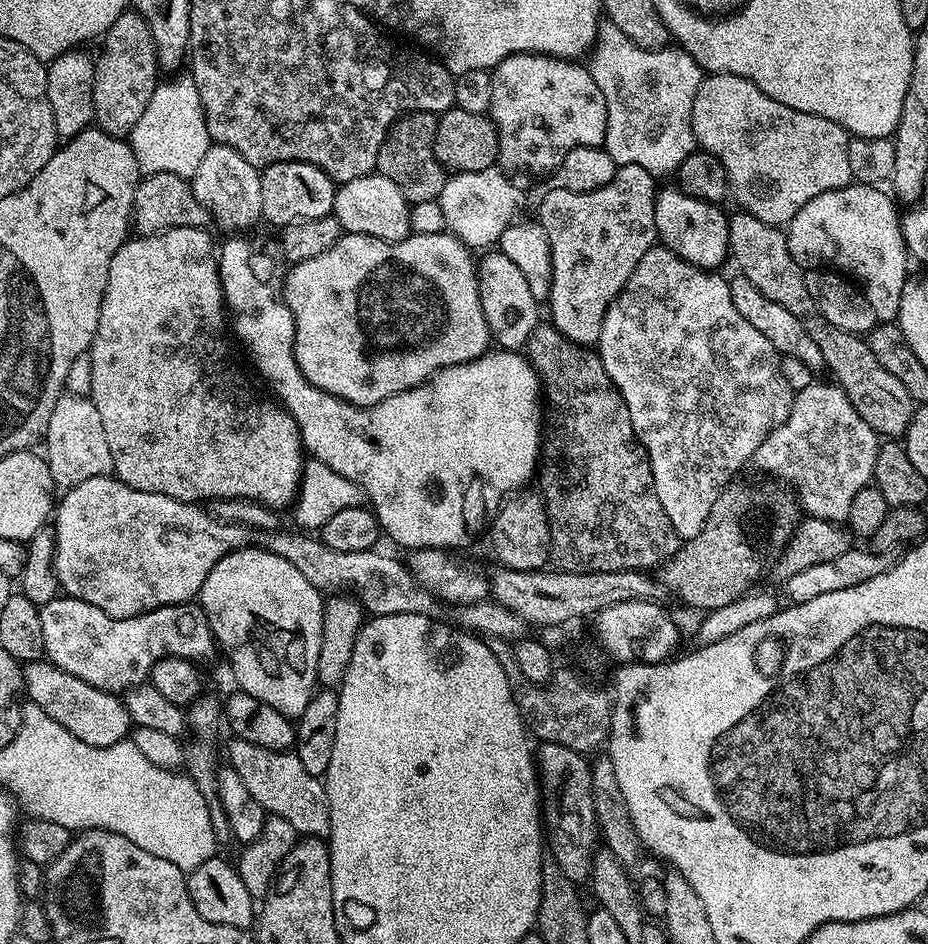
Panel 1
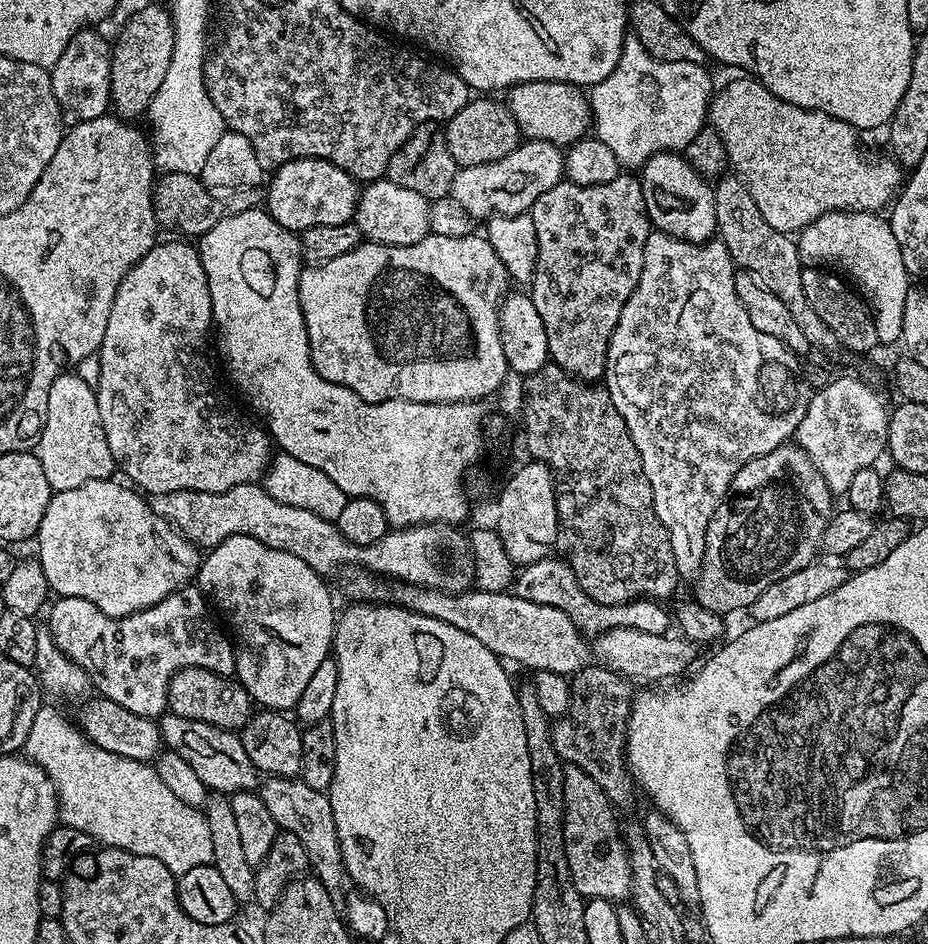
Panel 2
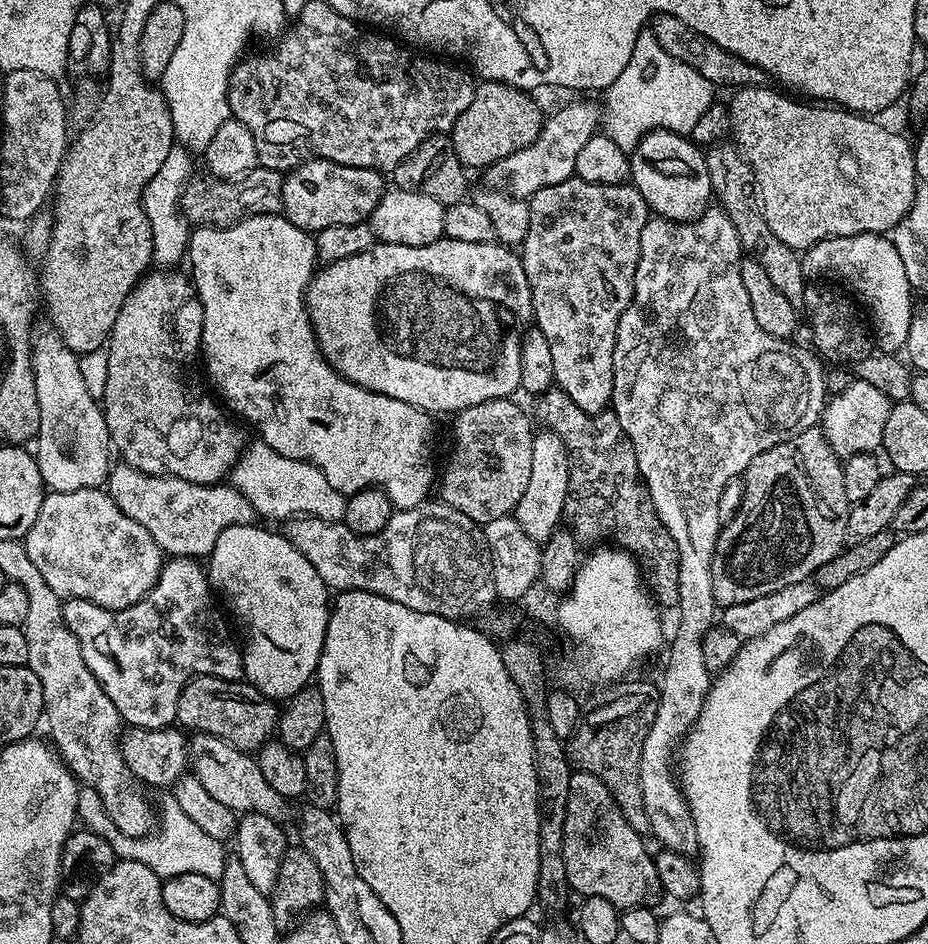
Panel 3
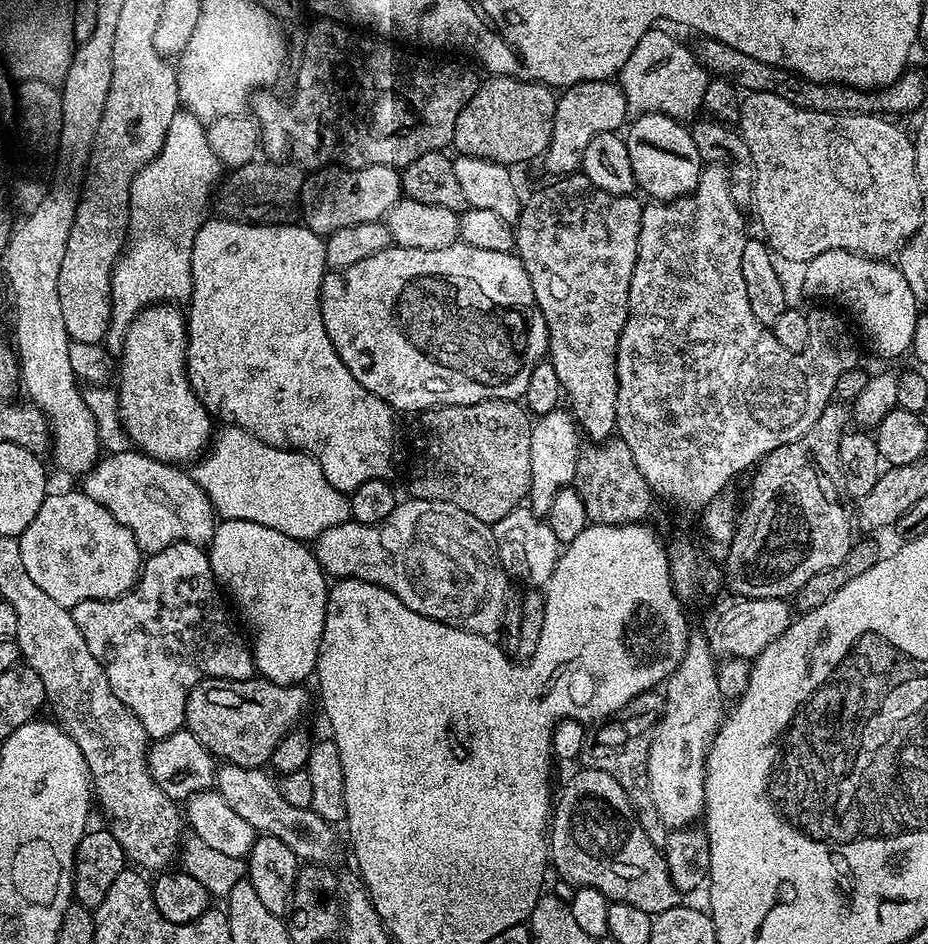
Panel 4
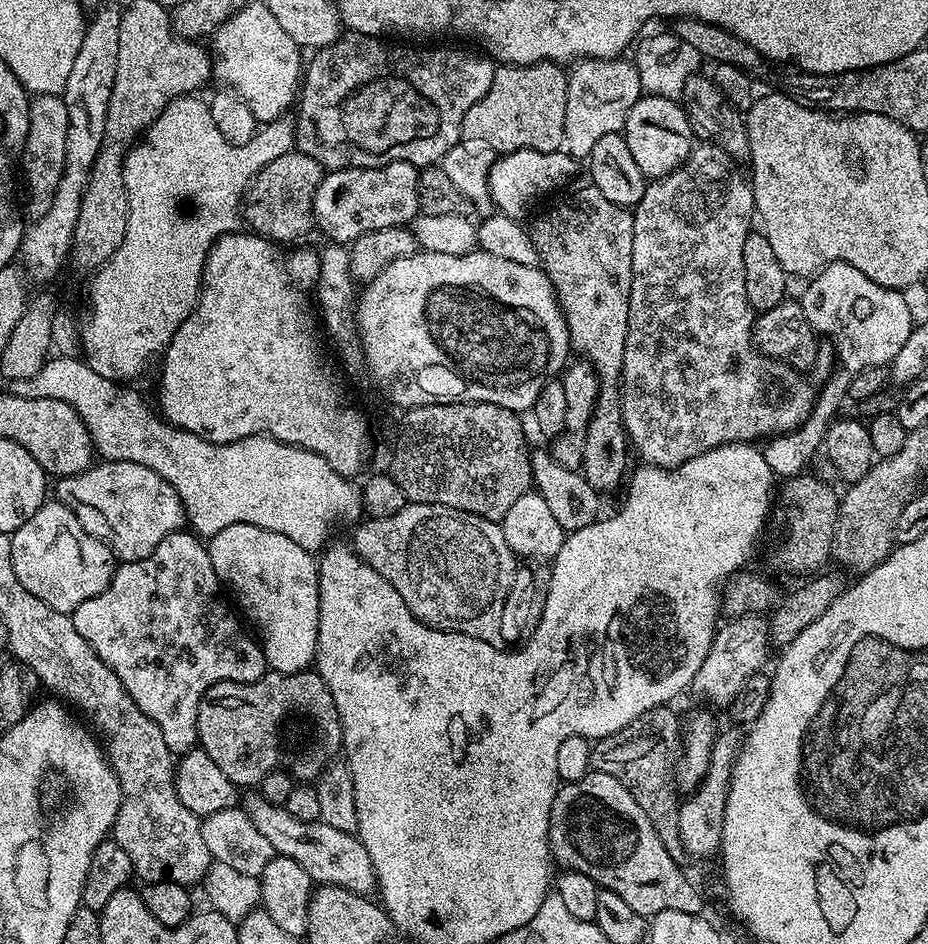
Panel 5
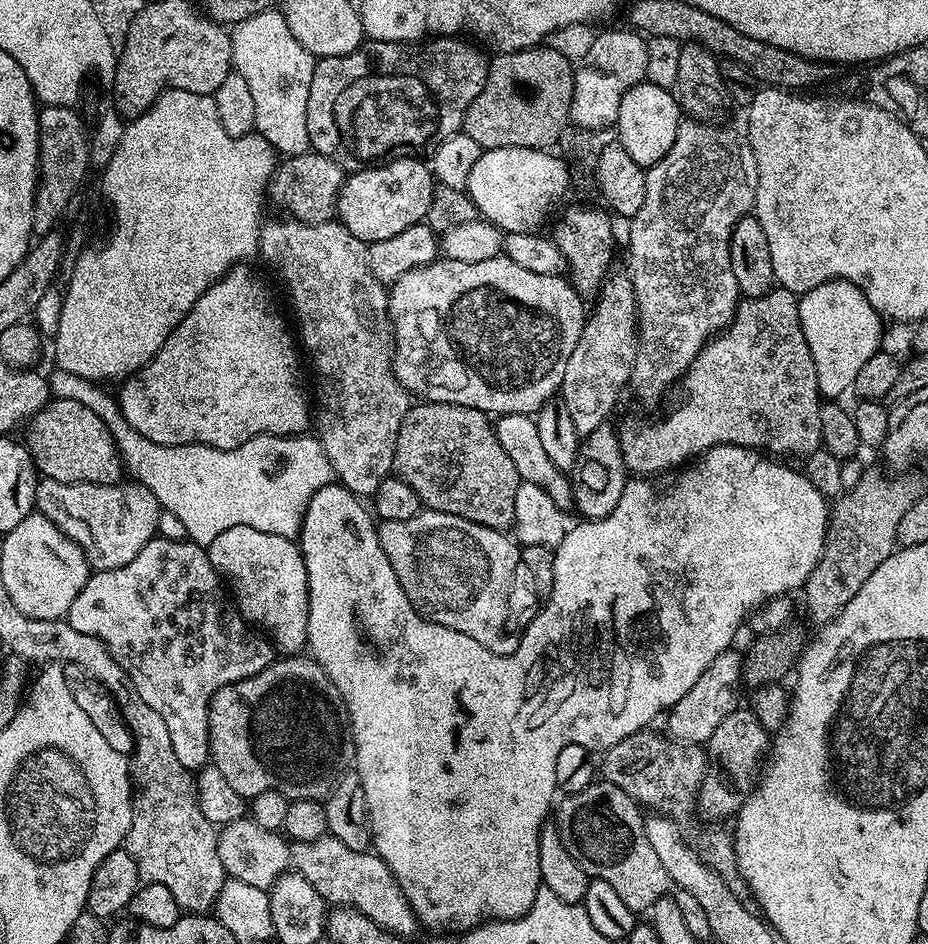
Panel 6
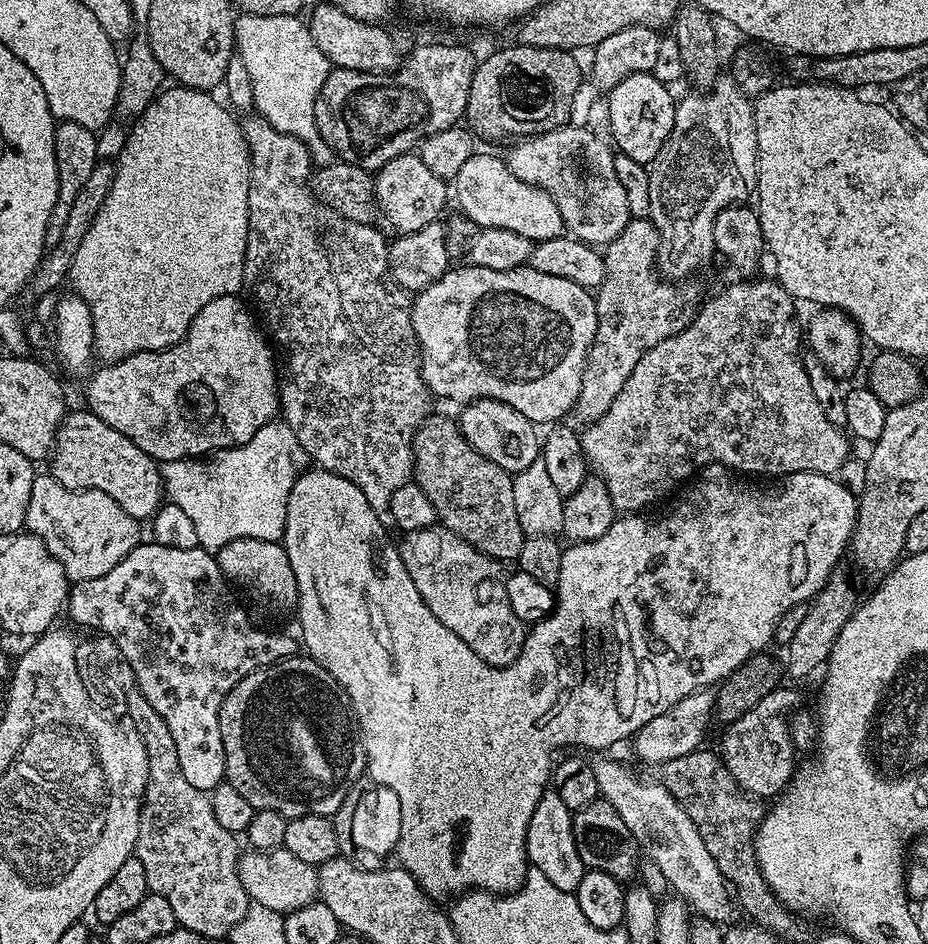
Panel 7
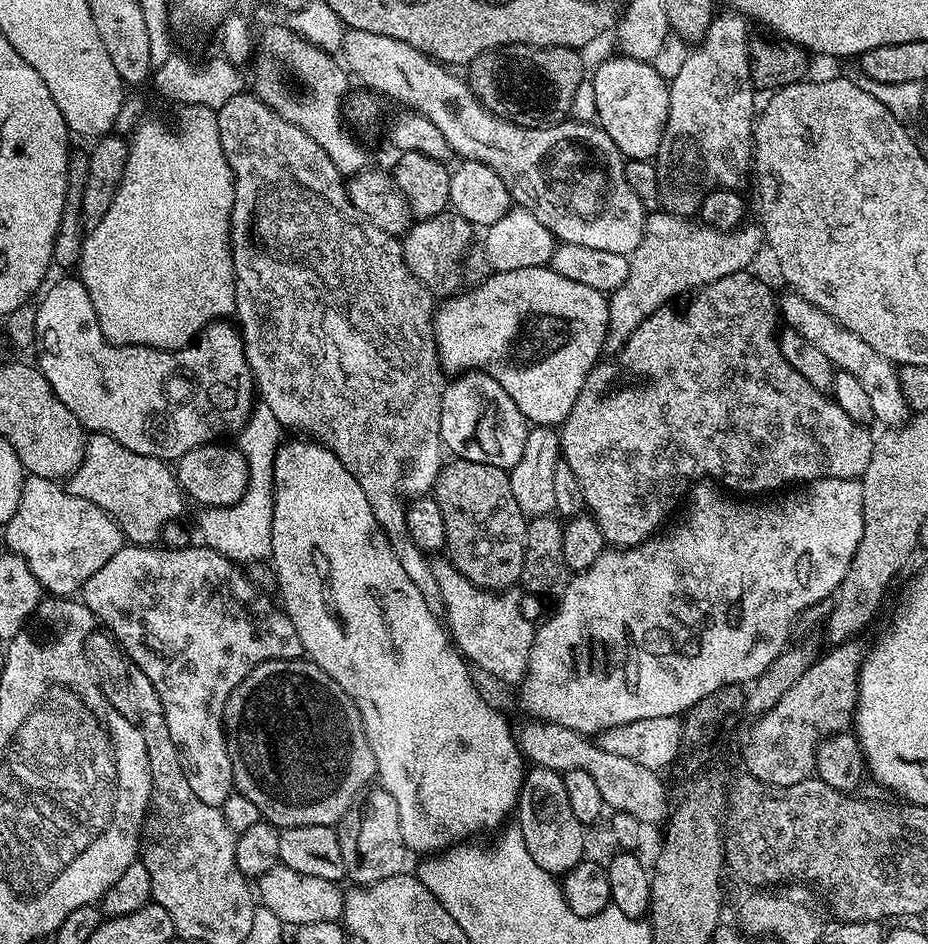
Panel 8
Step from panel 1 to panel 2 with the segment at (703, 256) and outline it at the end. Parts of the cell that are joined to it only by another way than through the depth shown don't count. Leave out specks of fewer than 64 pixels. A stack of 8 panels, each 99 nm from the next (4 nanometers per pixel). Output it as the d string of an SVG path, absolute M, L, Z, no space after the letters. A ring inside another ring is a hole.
M659 152L639 169L638 179L642 186L642 198L646 198L648 219L657 232L665 232L691 244L703 244L716 236L714 218L714 188L709 181L690 166L678 152Z

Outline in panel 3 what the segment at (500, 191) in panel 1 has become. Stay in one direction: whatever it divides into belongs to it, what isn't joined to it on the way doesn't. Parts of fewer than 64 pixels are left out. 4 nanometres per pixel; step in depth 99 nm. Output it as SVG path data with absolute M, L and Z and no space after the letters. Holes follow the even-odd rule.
M576 98L564 104L553 116L549 115L540 131L539 138L530 146L518 150L518 154L510 154L510 158L502 158L486 169L487 183L503 190L510 196L531 198L538 190L546 186L554 186L558 182L573 179L578 153L582 146L597 135L602 124L602 108L592 98Z

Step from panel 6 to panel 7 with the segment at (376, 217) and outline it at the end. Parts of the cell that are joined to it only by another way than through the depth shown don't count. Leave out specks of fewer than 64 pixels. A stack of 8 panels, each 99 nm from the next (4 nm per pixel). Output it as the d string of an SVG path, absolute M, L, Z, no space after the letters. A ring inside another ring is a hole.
M419 155L399 156L382 166L374 176L376 207L379 215L393 228L393 233L405 236L422 226L437 223L445 215L444 207L450 204L450 188L438 174L433 174Z

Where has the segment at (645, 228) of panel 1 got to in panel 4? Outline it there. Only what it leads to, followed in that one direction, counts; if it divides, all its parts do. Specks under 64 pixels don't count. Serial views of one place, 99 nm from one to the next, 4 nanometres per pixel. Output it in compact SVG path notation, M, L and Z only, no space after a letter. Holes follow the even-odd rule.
M564 174L553 184L540 188L532 197L523 201L520 209L520 217L514 222L514 235L516 237L515 255L520 257L522 266L530 278L530 290L534 290L536 310L538 315L546 318L548 327L548 355L547 359L554 366L554 374L558 374L558 382L564 388L564 396L572 405L570 411L583 435L592 442L603 442L613 439L616 432L616 403L618 402L618 374L616 373L616 347L620 341L622 330L626 326L628 317L628 299L630 298L630 278L634 274L634 266L638 258L638 234L642 226L642 214L644 204L636 201L635 195L619 196L618 194L606 194L606 190L598 190L590 178L583 174Z

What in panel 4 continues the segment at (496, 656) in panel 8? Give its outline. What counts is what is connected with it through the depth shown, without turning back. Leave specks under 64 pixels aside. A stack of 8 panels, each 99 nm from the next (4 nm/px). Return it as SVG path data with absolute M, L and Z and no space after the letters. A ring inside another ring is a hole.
M408 498L405 504L397 503L390 518L381 524L349 522L332 526L316 537L314 551L316 561L329 577L377 584L390 590L410 610L479 636L492 638L501 631L510 577L498 558L492 525L478 522L474 514L466 514L466 510L450 506L450 502Z

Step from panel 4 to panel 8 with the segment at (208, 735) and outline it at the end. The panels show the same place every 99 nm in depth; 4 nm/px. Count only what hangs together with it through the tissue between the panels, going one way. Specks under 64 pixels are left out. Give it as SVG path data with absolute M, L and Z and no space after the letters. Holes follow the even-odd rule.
M307 658L267 660L254 670L250 670L248 677L232 691L224 707L224 741L228 744L228 753L232 763L232 783L235 791L246 794L246 798L250 798L250 802L254 802L254 806L258 806L261 817L281 830L294 826L326 826L327 824L335 826L339 824L348 807L356 801L356 797L361 792L373 783L376 776L374 750L370 750L370 742L366 738L366 730L362 726L362 714L358 710L358 706L350 698L350 694L346 694L346 690L342 690L342 686L338 686L338 682L334 682L321 668Z

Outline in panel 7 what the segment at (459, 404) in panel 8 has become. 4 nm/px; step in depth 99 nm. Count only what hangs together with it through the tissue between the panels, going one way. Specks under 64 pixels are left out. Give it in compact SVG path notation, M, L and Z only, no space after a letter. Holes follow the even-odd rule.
M473 400L465 403L458 415L460 432L464 435L464 441L478 454L490 458L490 462L498 462L502 470L510 473L518 473L526 470L526 466L533 464L542 456L542 436L537 425L527 420L518 410L506 406L506 402L497 400Z

